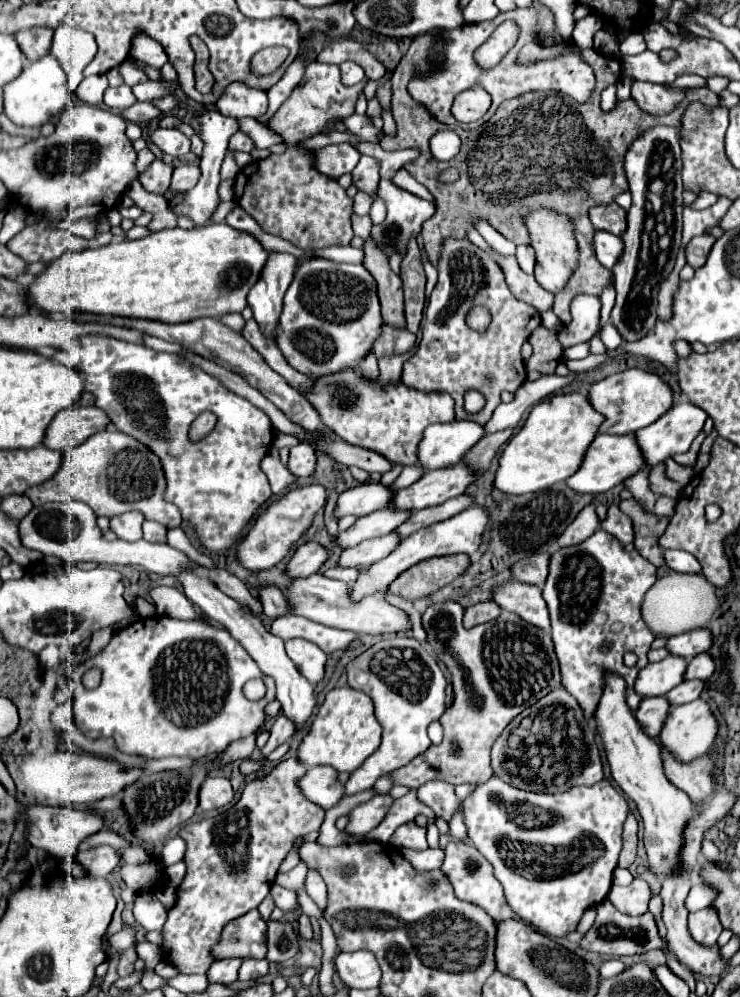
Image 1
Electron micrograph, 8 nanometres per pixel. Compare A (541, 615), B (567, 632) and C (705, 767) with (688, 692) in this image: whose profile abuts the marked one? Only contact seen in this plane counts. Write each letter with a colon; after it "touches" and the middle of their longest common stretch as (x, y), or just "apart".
A: apart
B: apart
C: apart

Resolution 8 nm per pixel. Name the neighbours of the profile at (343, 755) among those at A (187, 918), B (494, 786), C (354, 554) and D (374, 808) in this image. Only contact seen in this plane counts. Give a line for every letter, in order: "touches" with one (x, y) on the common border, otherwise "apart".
A: touches (302, 762)
B: apart
C: apart
D: apart

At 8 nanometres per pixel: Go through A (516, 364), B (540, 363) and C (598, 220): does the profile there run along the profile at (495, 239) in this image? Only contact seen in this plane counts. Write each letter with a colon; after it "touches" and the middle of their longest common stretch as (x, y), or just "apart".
A: touches (502, 254)
B: apart
C: apart

